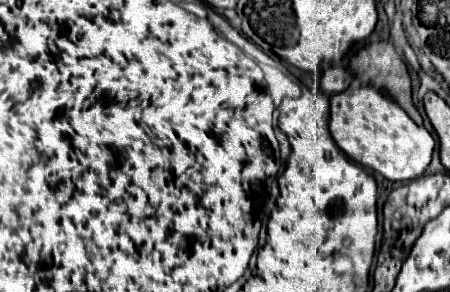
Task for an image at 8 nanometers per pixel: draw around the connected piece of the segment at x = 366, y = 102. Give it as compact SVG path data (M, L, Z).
M352 85L348 91L330 97L329 131L352 161L370 167L390 181L410 181L423 175L434 151L434 139L424 127L418 127L398 103L364 85Z

